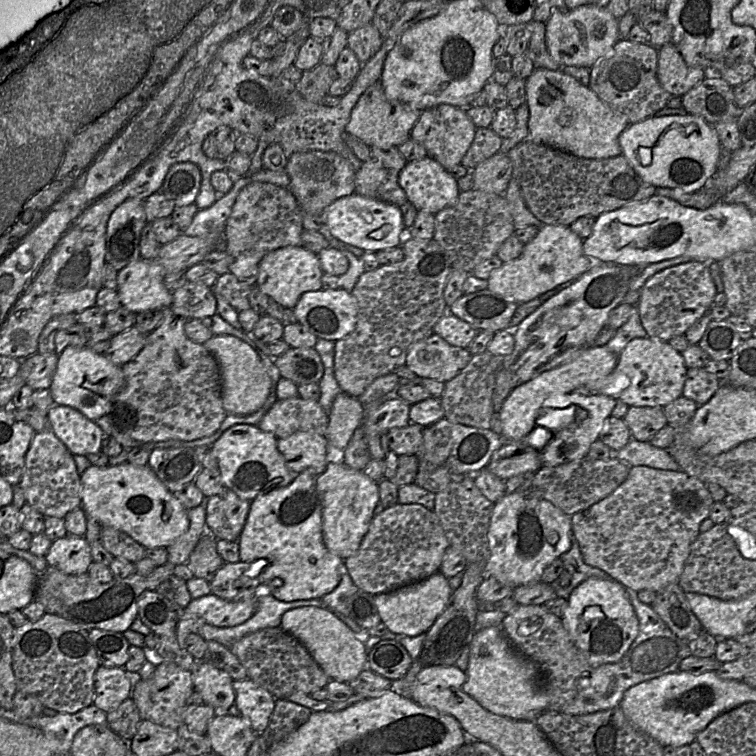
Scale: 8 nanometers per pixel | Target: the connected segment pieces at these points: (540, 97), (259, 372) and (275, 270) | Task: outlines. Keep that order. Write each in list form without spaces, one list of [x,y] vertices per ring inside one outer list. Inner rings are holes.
[[[535,67],[526,78],[525,102],[529,108],[529,139],[533,142],[561,149],[583,158],[609,158],[622,153],[618,138],[629,122],[600,100],[589,86],[583,85],[574,77],[559,70]]]
[[[213,335],[203,346],[218,362],[225,411],[228,414],[248,415],[262,408],[270,394],[271,379],[257,350],[231,335]]]
[[[302,246],[278,248],[264,255],[258,264],[258,272],[260,270],[262,276],[257,279],[256,285],[286,308],[293,309],[303,293],[322,289],[321,279],[324,272],[318,254]]]

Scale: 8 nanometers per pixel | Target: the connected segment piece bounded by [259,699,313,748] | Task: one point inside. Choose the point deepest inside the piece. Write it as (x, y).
(287, 716)

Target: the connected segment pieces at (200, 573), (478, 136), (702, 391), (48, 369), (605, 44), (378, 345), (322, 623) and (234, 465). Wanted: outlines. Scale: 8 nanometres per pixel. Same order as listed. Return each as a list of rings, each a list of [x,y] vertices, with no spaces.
[[[205,523],[204,533],[196,544],[194,550],[190,554],[187,562],[195,577],[202,578],[210,582],[212,581],[220,567],[223,565],[224,561],[218,553],[216,543],[217,540],[215,535],[209,528],[207,528]]]
[[[479,127],[476,129],[474,139],[462,158],[461,164],[474,169],[485,159],[499,152],[502,138],[491,127]]]
[[[704,367],[690,368],[686,375],[682,395],[698,405],[703,405],[712,398],[721,383],[721,380],[706,371]]]
[[[35,353],[21,361],[20,372],[33,390],[50,388],[56,371],[59,355],[52,353]]]
[[[581,5],[566,11],[554,10],[546,21],[546,45],[552,58],[561,66],[591,68],[595,62],[611,52],[619,40],[619,19],[606,6]]]
[[[405,229],[405,237],[402,244],[404,255],[401,261],[391,265],[380,265],[372,271],[365,271],[357,281],[352,290],[352,295],[355,297],[358,304],[358,320],[355,329],[346,337],[335,342],[334,354],[334,375],[339,384],[341,392],[359,398],[367,386],[373,382],[377,377],[392,373],[400,366],[405,365],[406,355],[412,344],[429,337],[434,332],[434,326],[448,312],[448,306],[444,299],[444,289],[447,279],[452,269],[445,250],[434,240],[418,240],[409,236],[409,229]]]
[[[307,606],[288,610],[281,618],[280,627],[307,648],[331,680],[349,683],[366,669],[365,644],[327,608]]]
[[[237,424],[224,431],[211,446],[224,487],[240,498],[252,501],[257,496],[291,483],[299,473],[287,467],[277,448],[277,440],[276,436],[262,431],[257,425]]]

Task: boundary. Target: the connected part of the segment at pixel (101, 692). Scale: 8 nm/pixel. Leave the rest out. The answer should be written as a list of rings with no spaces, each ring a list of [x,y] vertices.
[[[99,666],[94,675],[93,705],[108,713],[131,698],[131,681],[124,668]]]

